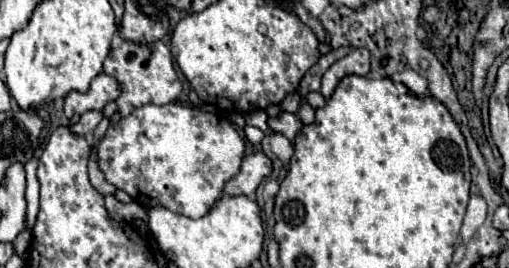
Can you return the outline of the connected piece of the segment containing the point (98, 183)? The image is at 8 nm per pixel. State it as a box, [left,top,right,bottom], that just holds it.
[88,153,116,195]

